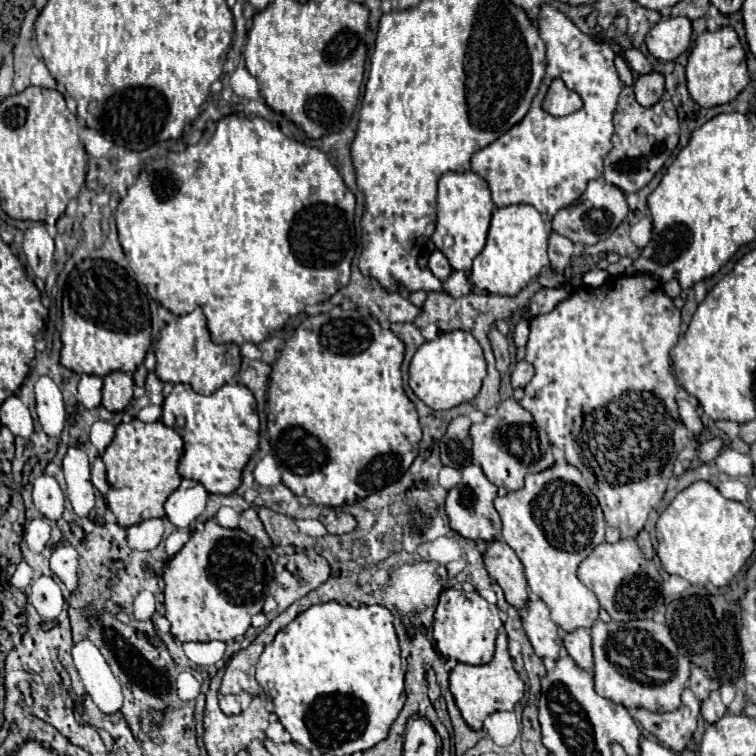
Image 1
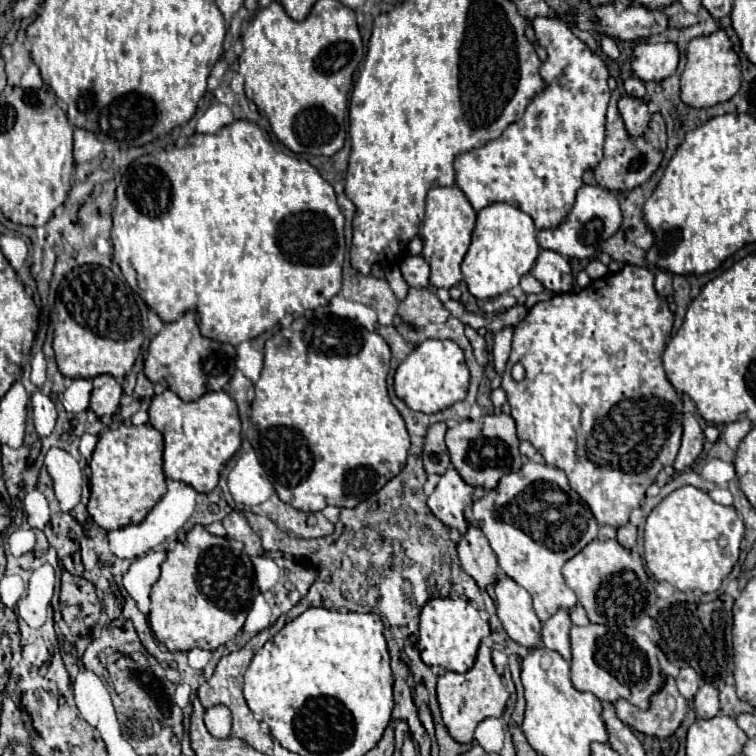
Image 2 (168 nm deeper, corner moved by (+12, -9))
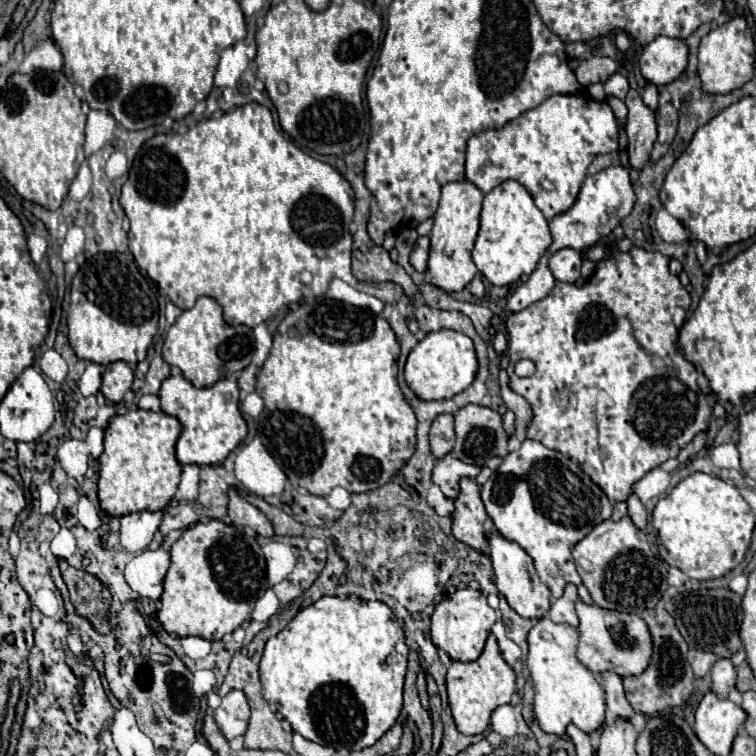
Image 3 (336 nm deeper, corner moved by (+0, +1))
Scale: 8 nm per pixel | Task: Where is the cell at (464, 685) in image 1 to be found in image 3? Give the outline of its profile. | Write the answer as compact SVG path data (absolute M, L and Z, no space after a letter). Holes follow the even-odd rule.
M490 635L482 655L476 661L470 661L470 663L454 661L450 665L446 685L448 685L448 699L450 699L450 709L452 709L456 727L464 735L478 735L488 729L492 711L500 705L510 703L516 691L516 675L512 667L502 659L496 637Z

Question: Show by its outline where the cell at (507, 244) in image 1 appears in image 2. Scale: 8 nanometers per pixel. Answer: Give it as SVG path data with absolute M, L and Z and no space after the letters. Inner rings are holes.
M492 203L480 209L470 249L462 261L462 275L468 291L476 299L492 299L510 291L520 283L522 275L530 273L538 253L540 245L536 241L536 227L530 215L508 203Z

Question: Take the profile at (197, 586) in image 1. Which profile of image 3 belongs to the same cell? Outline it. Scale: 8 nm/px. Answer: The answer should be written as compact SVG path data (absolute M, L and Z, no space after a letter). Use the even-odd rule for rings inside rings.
M218 519L188 527L170 547L170 569L164 577L158 621L178 637L196 635L220 641L250 621L254 603L268 589L266 563L260 549L248 543L244 531Z

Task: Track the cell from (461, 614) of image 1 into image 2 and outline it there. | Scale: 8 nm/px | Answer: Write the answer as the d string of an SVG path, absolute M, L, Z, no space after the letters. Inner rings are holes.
M458 597L458 599L430 599L420 613L420 639L418 649L422 655L422 661L430 667L440 667L446 671L464 673L474 665L476 651L480 645L480 639L490 635L490 627L486 621L480 619L478 609L472 607L470 601Z

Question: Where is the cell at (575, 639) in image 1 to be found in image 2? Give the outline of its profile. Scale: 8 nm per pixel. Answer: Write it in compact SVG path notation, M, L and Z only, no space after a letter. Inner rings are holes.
M566 609L556 611L542 625L542 643L548 649L556 649L566 661L570 661L570 657L572 657L572 653L570 653L570 637L568 637L570 627L572 627L572 621L570 621L570 615L568 615Z

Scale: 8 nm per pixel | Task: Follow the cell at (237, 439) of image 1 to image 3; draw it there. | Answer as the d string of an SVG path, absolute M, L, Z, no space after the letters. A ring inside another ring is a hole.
M182 375L168 377L160 389L162 411L176 417L182 433L176 443L176 459L180 465L222 465L224 459L246 439L248 427L240 413L238 383L234 377L222 379L212 387L196 389Z

